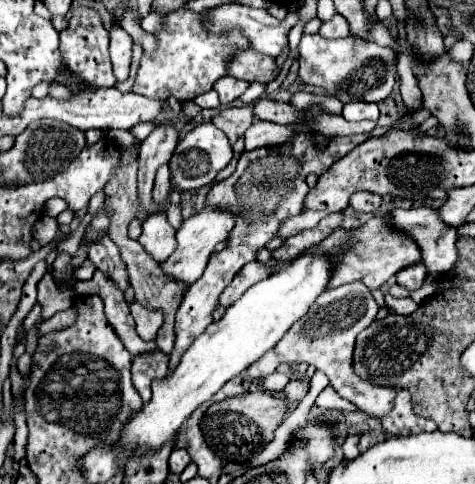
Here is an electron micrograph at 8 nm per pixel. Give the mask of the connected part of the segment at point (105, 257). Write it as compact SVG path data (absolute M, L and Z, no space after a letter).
M110 237L100 241L100 245L92 245L92 253L88 253L88 259L124 293L130 285L128 271L124 261L120 259L118 247L112 243Z

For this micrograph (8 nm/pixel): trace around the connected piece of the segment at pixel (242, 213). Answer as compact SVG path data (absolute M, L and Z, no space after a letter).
M296 123L292 127L300 129L298 137L294 137L292 143L282 147L272 147L272 149L244 151L236 171L228 179L216 183L210 189L206 205L232 211L236 215L236 227L232 229L230 239L226 241L226 249L222 253L212 253L204 275L186 291L182 299L182 305L176 315L176 345L174 345L174 351L170 353L170 369L176 369L182 353L212 323L212 311L218 303L218 297L224 291L224 287L230 285L232 277L248 261L256 259L258 249L262 249L272 237L278 235L278 227L284 223L286 217L300 213L300 207L304 207L304 197L308 193L306 177L310 173L316 173L316 175L326 173L334 161L342 159L356 145L368 139L368 135L336 137L330 141L328 151L320 151L310 141L314 131L308 127L308 123Z

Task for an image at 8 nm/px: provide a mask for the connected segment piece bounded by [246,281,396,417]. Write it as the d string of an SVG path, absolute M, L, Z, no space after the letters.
M354 281L326 291L324 295L318 297L316 305L312 305L308 317L302 317L300 321L296 321L296 325L292 325L292 329L284 335L284 339L276 347L272 347L264 357L260 357L256 365L248 367L246 377L262 379L274 373L282 363L314 365L316 369L326 373L326 377L330 379L330 385L336 389L340 397L354 403L360 411L366 411L374 417L382 417L384 413L388 413L388 409L392 409L396 391L392 387L380 387L368 379L358 377L352 367L356 335L376 319L378 309L380 307L376 305L372 293L362 281Z

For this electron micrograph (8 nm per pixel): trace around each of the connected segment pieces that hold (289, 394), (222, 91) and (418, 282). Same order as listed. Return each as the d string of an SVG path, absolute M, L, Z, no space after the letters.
M290 381L282 393L288 401L300 401L308 393L308 389L310 389L308 381Z
M222 77L220 81L216 81L214 85L214 91L220 95L220 101L222 105L230 105L232 101L236 101L246 89L248 89L248 81L242 81L242 79L236 79L236 77Z
M412 265L412 269L404 269L404 273L398 273L396 275L396 281L398 285L414 291L414 289L420 289L424 279L426 279L426 267L424 265Z

